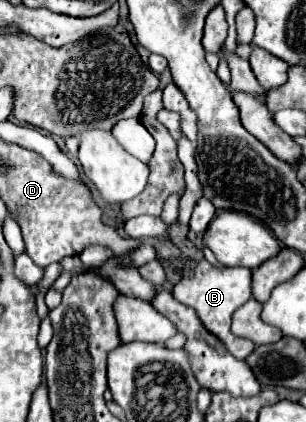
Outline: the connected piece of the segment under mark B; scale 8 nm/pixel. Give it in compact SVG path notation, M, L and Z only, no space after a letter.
M200 259L196 263L194 275L178 281L172 295L180 303L194 307L198 311L204 327L210 333L214 333L218 339L222 339L222 343L226 345L226 349L230 349L230 353L234 357L246 359L256 349L256 345L250 339L242 339L242 337L234 335L230 329L234 311L252 297L252 269L248 269L248 267L214 267L206 259Z

